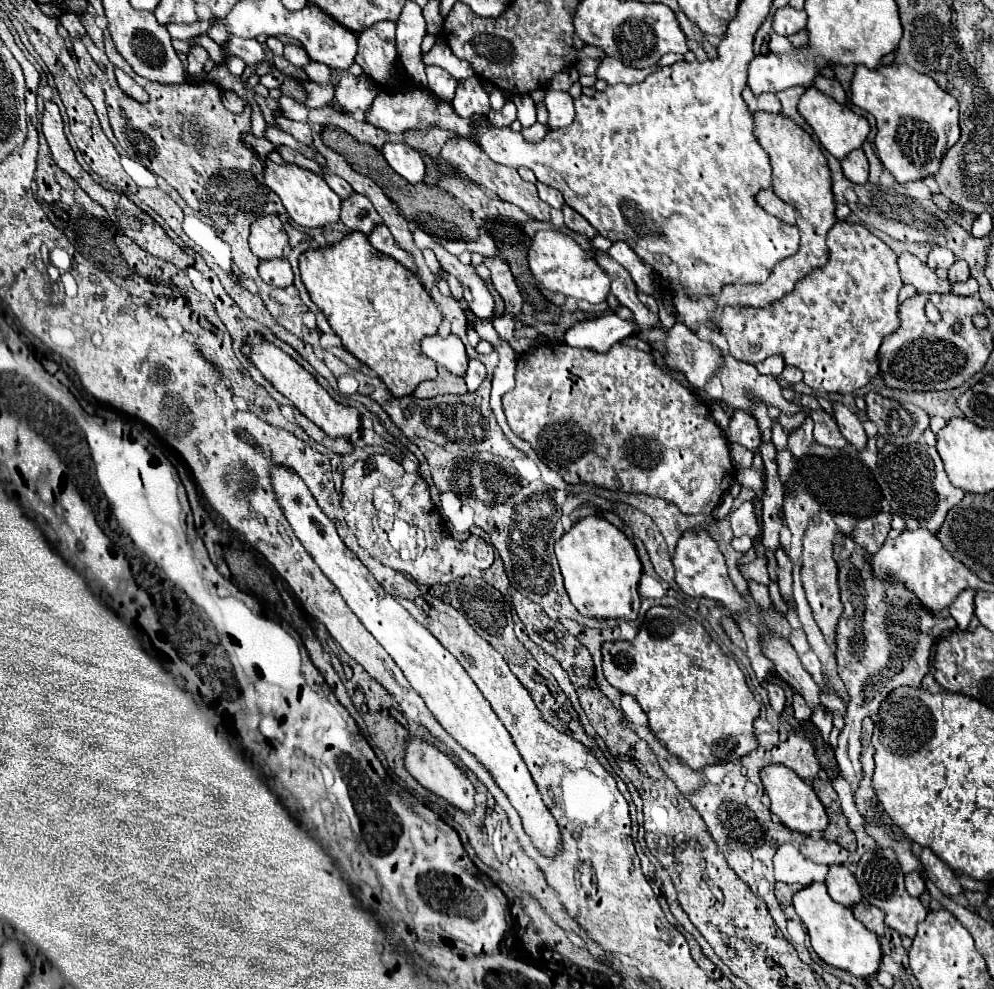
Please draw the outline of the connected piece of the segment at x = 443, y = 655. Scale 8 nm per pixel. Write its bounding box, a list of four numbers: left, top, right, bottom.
[271,466,563,858]

